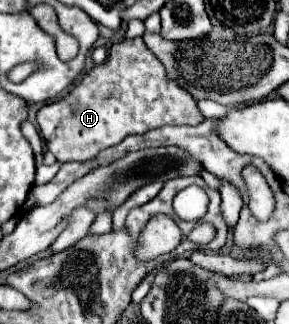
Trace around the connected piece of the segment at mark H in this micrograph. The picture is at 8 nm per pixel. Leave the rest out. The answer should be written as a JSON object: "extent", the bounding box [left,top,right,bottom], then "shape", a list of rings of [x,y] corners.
{"extent":[38,38,204,162],"shape":[[[142,38],[112,44],[110,56],[104,64],[88,70],[80,84],[62,100],[46,104],[38,110],[38,126],[42,138],[46,142],[46,148],[56,156],[58,162],[86,162],[92,160],[100,150],[116,146],[130,134],[144,134],[160,126],[196,126],[202,120],[204,116],[196,108],[192,94],[182,90],[178,82],[172,82],[172,78],[168,78],[162,62],[150,50],[146,50]]]}

